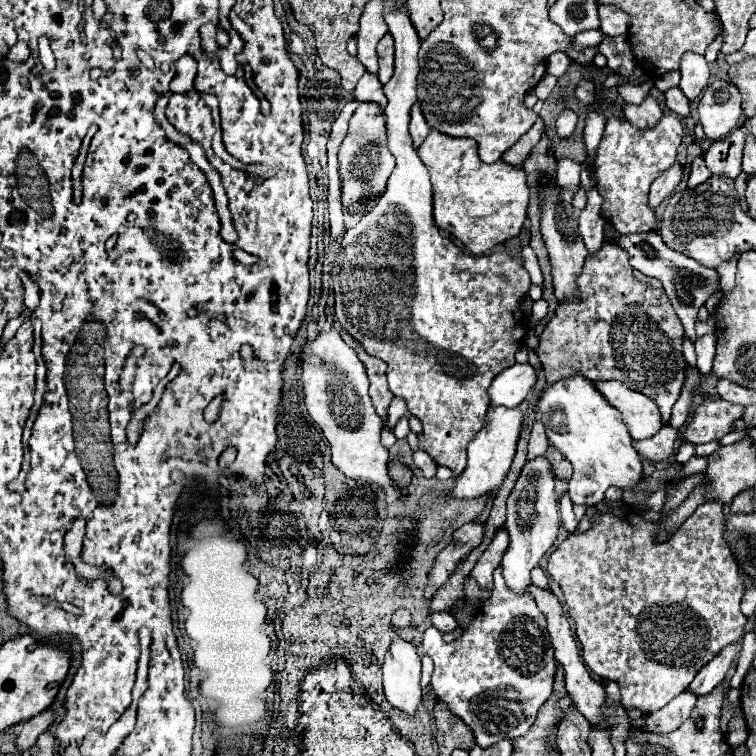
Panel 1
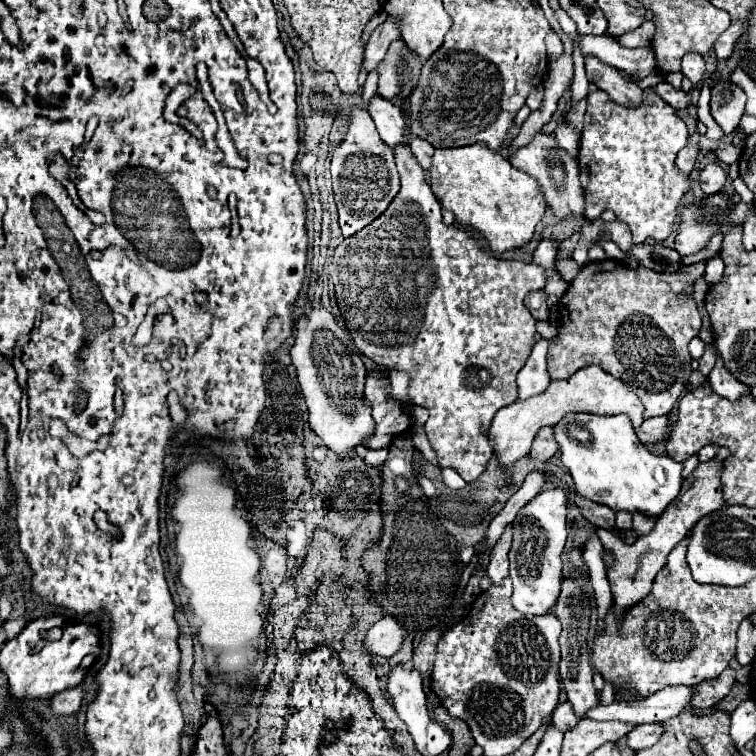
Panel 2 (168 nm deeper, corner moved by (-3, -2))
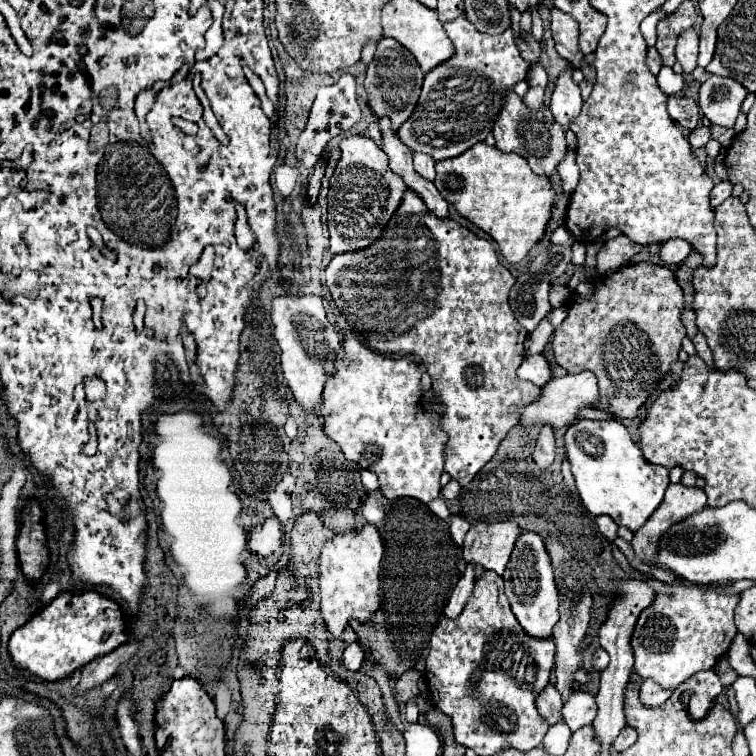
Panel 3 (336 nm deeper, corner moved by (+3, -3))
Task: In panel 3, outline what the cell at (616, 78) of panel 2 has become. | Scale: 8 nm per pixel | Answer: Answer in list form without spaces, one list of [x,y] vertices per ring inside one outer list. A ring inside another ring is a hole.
[[[552,7],[552,33],[556,41],[556,51],[566,57],[574,69],[582,69],[586,63],[586,55],[580,51],[578,39],[580,31],[576,27],[576,21],[572,21],[570,15],[564,15],[562,11],[556,11]]]

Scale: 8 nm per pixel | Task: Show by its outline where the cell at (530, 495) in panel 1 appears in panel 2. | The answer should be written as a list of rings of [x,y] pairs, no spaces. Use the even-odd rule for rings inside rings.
[[[562,488],[540,492],[534,500],[530,500],[524,508],[520,508],[514,520],[514,542],[510,548],[510,578],[514,582],[512,606],[522,614],[546,614],[554,610],[556,598],[560,594],[562,582],[562,550],[566,544],[566,492]]]

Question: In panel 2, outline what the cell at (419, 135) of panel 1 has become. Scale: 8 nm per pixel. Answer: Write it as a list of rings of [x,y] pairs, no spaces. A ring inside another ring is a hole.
[[[412,138],[410,142],[410,150],[416,156],[418,164],[424,166],[424,170],[428,172],[428,168],[432,166],[432,154],[434,154],[434,146],[430,146],[428,142],[424,142],[422,138]]]

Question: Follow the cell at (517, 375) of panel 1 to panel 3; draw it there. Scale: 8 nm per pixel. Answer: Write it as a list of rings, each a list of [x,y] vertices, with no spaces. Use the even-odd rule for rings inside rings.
[[[528,355],[522,365],[518,367],[518,379],[524,379],[524,381],[530,381],[538,387],[546,385],[552,377],[552,371],[550,371],[550,365],[546,363],[544,355]]]

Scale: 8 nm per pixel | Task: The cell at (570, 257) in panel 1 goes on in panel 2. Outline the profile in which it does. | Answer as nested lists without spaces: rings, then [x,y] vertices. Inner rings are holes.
[[[538,132],[532,138],[532,142],[522,146],[514,154],[510,154],[508,160],[512,162],[514,168],[526,170],[530,176],[534,176],[540,182],[546,202],[554,210],[556,218],[560,218],[560,220],[584,218],[584,194],[580,188],[580,180],[578,180],[578,162],[574,158],[570,158],[568,154],[562,154],[562,150],[558,150],[558,142],[556,142],[554,134],[546,136],[546,134]]]

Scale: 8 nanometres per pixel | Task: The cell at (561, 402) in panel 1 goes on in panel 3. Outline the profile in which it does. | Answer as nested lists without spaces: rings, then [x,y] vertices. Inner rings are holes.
[[[578,419],[564,435],[564,449],[584,507],[592,515],[610,515],[618,525],[634,533],[658,509],[670,485],[668,469],[648,463],[628,429],[616,419]]]

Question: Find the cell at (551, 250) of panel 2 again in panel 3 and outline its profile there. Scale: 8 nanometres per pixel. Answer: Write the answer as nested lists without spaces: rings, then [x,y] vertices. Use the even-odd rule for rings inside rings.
[[[558,227],[550,235],[550,245],[572,245],[572,243],[574,243],[574,237],[566,231],[566,227]]]

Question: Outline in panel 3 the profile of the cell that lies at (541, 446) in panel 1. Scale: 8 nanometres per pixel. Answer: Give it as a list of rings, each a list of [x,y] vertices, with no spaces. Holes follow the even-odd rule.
[[[542,427],[536,447],[534,447],[534,453],[532,453],[532,457],[540,469],[546,469],[554,461],[554,449],[556,449],[554,441],[556,441],[556,437],[554,437],[552,427]]]

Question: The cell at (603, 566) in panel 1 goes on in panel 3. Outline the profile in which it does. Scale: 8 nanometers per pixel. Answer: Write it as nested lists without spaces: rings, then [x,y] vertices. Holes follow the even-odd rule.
[[[684,583],[664,585],[672,587],[672,593],[658,593],[636,621],[632,633],[634,671],[642,679],[656,681],[662,689],[676,689],[698,671],[712,669],[728,651],[738,633],[734,609],[740,603],[740,593],[720,591],[718,587],[702,589]]]

